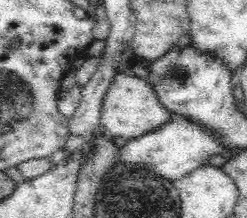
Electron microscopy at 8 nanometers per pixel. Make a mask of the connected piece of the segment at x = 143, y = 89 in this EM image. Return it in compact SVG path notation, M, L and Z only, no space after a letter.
M118 73L113 76L104 95L99 121L109 135L130 140L146 135L150 131L156 131L158 127L168 123L170 117L172 114L162 105L154 86L147 79Z

